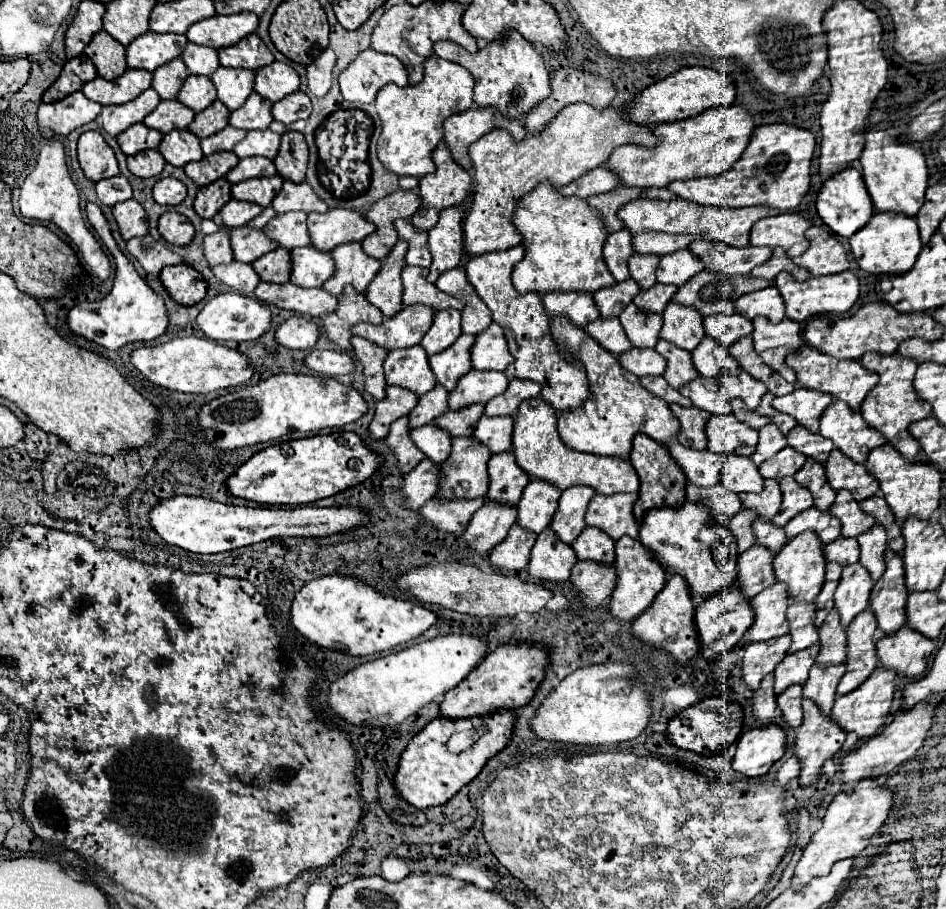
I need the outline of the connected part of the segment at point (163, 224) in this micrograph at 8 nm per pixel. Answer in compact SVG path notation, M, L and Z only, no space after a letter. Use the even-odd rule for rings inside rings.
M166 212L158 222L158 232L168 244L188 246L194 238L194 226L178 212Z

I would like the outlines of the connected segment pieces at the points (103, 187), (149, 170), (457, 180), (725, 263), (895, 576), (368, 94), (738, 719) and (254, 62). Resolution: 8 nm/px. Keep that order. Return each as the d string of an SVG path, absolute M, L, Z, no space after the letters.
M118 174L114 178L106 178L106 180L96 182L96 194L102 204L116 206L118 202L132 198L132 188L130 188L130 182L122 174Z
M142 150L136 156L128 156L128 170L140 178L158 176L162 172L164 164L166 164L166 160L158 150Z
M444 142L438 144L438 148L436 148L434 154L432 154L432 158L434 158L434 164L436 164L436 172L420 178L422 206L420 206L420 210L410 218L410 222L412 222L416 228L420 228L420 230L430 230L430 228L438 222L438 214L440 214L444 208L458 206L458 204L468 196L470 186L472 186L470 174L454 162L454 158L452 158L452 154L450 154L450 150L448 150L448 146L446 146Z
M710 240L692 242L690 252L706 264L706 270L726 272L728 276L750 274L752 268L764 264L772 256L772 248L734 248L724 242Z
M888 550L886 572L874 584L870 596L870 608L874 610L878 626L884 634L892 634L906 624L906 600L908 588L904 582L904 562L896 552Z
M372 48L362 50L340 74L342 96L350 102L374 102L378 90L390 82L408 86L404 64L390 54L380 54Z
M712 696L676 714L668 722L668 738L672 744L676 744L682 750L692 750L702 756L712 756L724 752L730 744L736 742L736 738L742 732L742 720L744 720L744 712L740 704Z
M250 34L232 46L220 48L218 58L220 58L220 66L250 68L250 70L258 70L258 68L274 62L272 52L258 38L258 34Z

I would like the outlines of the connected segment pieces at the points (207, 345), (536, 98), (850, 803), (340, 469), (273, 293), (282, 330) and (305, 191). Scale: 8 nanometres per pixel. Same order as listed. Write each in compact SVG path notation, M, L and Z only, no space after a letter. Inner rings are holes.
M174 338L166 344L158 346L144 346L132 352L132 364L154 384L164 386L176 392L190 392L190 394L208 394L222 388L232 388L248 382L254 374L248 356L242 352L228 348L210 338Z
M508 30L498 42L492 40L486 48L470 54L456 42L442 40L434 44L434 52L450 62L466 66L474 80L474 102L476 106L496 106L508 118L522 118L536 102L542 102L550 94L550 72L544 64L542 54L534 48L532 42L522 38L516 30Z
M874 778L862 780L852 794L836 794L832 804L826 810L822 820L822 828L812 834L810 844L804 848L804 854L796 866L796 874L792 878L792 888L800 890L810 884L816 876L830 874L832 866L838 860L856 858L868 844L880 824L886 820L888 810L892 806L892 792L884 786L874 786Z
M334 432L326 436L312 436L274 444L248 460L228 480L230 494L268 506L298 506L334 496L346 488L362 484L370 478L384 458L370 450L354 432Z
M260 282L254 296L266 304L274 304L278 308L308 316L324 316L328 312L334 312L338 306L336 296L332 296L324 288L300 288L294 286L292 282L286 284Z
M288 318L276 330L276 342L294 350L312 350L320 336L318 324L306 318Z
M290 180L282 184L280 192L272 200L272 206L278 214L290 212L290 210L302 210L302 212L326 212L328 210L324 200L316 196L316 192L310 188L308 182L294 184Z

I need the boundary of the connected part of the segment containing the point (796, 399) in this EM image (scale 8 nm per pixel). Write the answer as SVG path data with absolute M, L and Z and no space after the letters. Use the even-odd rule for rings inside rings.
M794 388L794 392L786 396L778 396L772 400L772 406L784 414L790 414L808 428L810 432L818 432L820 416L830 406L832 396L818 392L818 390L806 390L806 388Z

